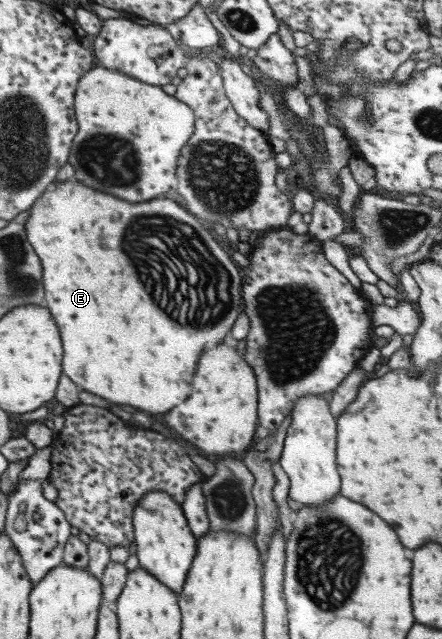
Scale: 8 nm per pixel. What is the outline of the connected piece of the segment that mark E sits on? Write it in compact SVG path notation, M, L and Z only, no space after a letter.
M54 182L48 186L27 210L27 220L25 220L25 238L31 245L35 254L41 260L43 266L43 290L45 290L45 302L47 310L53 316L61 344L63 344L63 360L61 360L61 370L65 376L69 376L71 382L81 386L85 392L91 392L100 399L113 404L127 404L137 410L155 414L158 412L170 411L181 401L189 396L191 388L191 378L193 372L197 370L197 362L201 352L205 348L213 348L213 344L219 344L223 336L229 332L233 326L237 314L241 312L241 274L239 268L229 260L229 256L215 244L211 234L201 226L197 218L187 214L183 208L179 208L171 200L149 200L143 204L129 204L125 200L117 200L113 196L107 196L103 192L93 192L85 184L79 182Z

